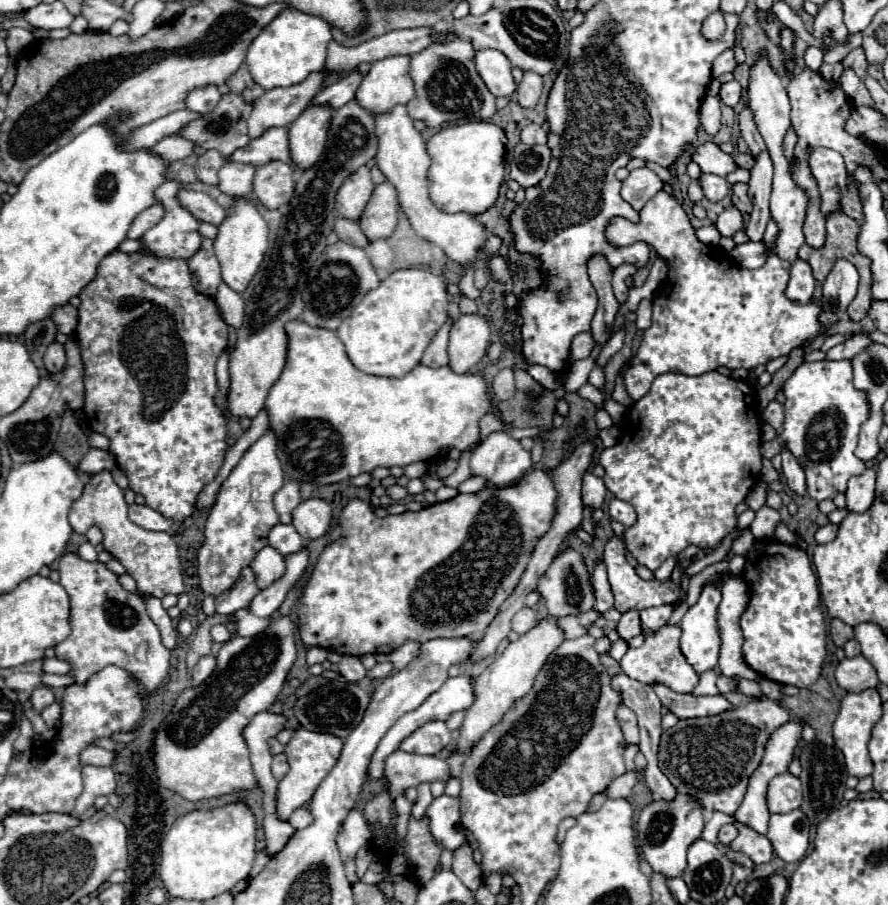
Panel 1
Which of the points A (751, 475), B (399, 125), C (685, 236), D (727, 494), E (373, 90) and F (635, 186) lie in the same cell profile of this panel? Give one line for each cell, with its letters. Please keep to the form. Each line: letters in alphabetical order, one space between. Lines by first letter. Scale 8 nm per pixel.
A D
B
C
E
F

